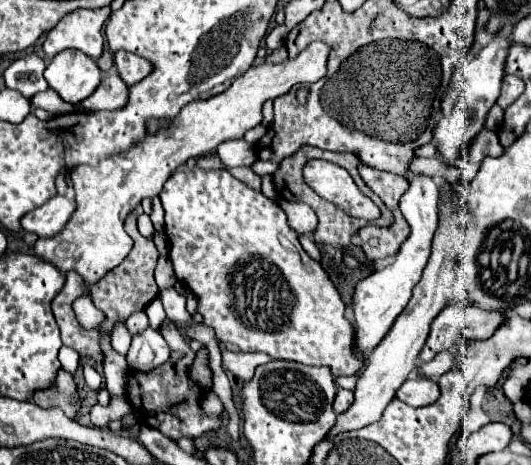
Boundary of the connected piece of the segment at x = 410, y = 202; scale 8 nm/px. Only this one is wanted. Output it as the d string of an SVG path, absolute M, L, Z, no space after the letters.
M424 174L410 176L410 188L400 200L400 210L412 228L408 240L402 244L400 252L396 254L396 260L390 266L376 270L372 276L368 276L366 280L362 280L356 286L352 310L354 310L358 356L364 356L368 350L376 348L376 344L386 336L386 332L390 330L394 320L406 308L406 304L412 296L412 288L422 278L422 270L426 268L426 262L430 258L432 238L434 238L434 232L438 226L438 186L434 184L434 180Z

